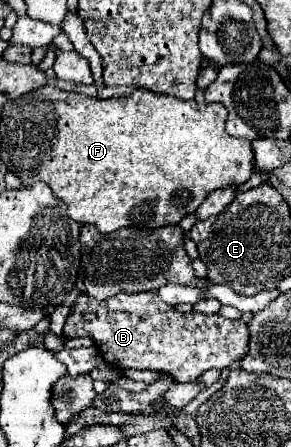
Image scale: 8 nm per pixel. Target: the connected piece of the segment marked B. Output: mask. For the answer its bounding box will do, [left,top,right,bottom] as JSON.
[64,291,248,383]

